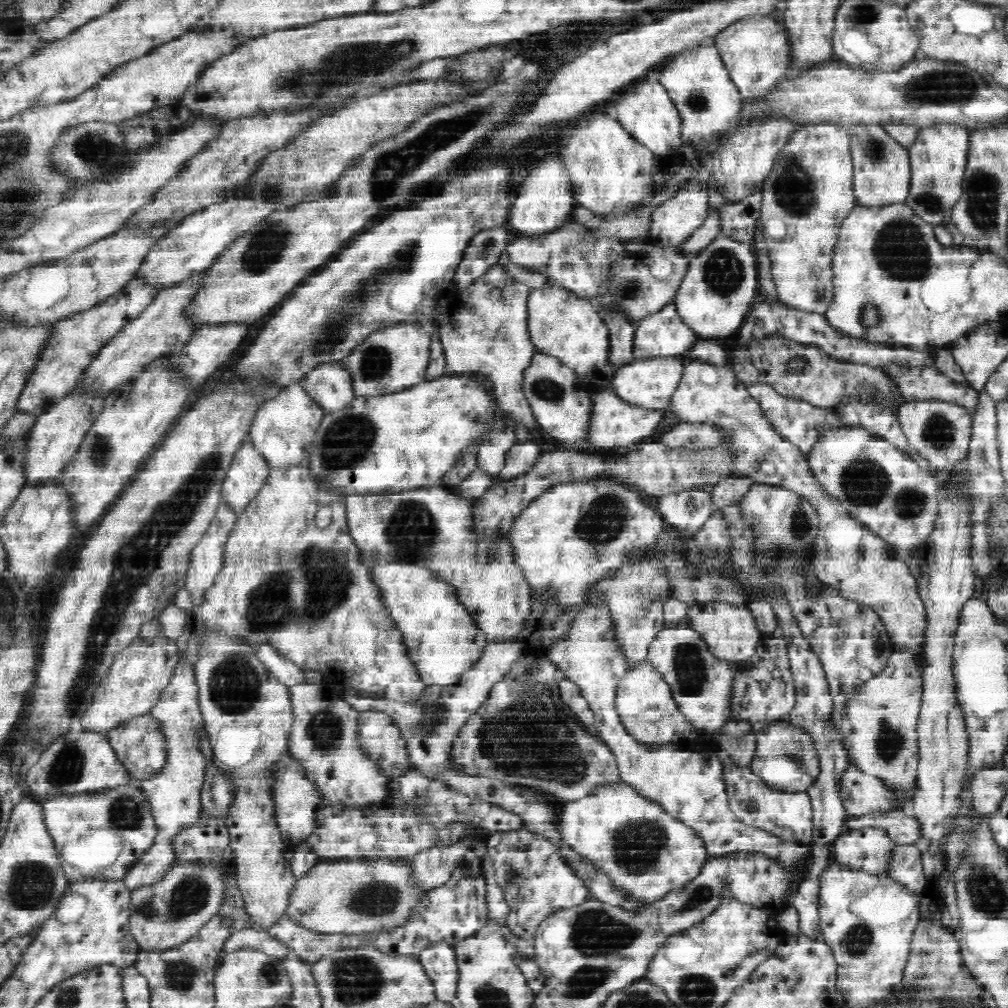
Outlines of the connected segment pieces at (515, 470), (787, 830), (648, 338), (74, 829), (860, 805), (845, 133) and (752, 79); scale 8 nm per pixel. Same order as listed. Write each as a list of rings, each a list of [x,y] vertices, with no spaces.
[[[530,439],[524,443],[515,443],[508,455],[506,454],[506,464],[501,472],[502,476],[506,480],[524,476],[532,470],[542,454],[542,450]]]
[[[720,748],[717,752],[723,761],[723,773],[731,811],[748,826],[773,832],[780,838],[796,840],[802,844],[812,841],[814,830],[813,810],[807,792],[786,793],[769,785],[748,764],[734,762],[732,755]]]
[[[672,302],[653,312],[637,324],[634,359],[652,356],[685,356],[700,336],[680,318]]]
[[[131,779],[126,784],[118,784],[94,793],[84,795],[70,795],[47,800],[43,805],[44,820],[49,833],[54,839],[57,850],[62,850],[66,842],[76,842],[86,834],[92,834],[98,828],[108,828],[118,834],[124,842],[122,854],[98,874],[101,881],[123,881],[128,871],[136,864],[144,853],[155,843],[158,834],[158,825],[152,812],[147,792],[141,783]]]
[[[850,765],[844,773],[843,803],[852,816],[911,812],[917,795],[917,781],[910,788],[891,786],[878,776],[869,775]]]
[[[824,121],[803,124],[788,139],[775,161],[772,172],[763,180],[763,203],[759,218],[770,261],[770,274],[781,302],[787,307],[809,313],[825,314],[832,304],[833,254],[842,221],[857,205],[853,189],[853,162],[850,135],[846,125]]]
[[[754,16],[748,20],[740,20],[720,32],[716,38],[716,46],[720,48],[720,54],[725,67],[730,73],[732,82],[740,90],[742,99],[748,101],[766,98],[776,88],[777,80],[784,75],[786,69],[791,66],[791,48],[788,40],[787,30],[782,22],[774,22],[768,16]]]

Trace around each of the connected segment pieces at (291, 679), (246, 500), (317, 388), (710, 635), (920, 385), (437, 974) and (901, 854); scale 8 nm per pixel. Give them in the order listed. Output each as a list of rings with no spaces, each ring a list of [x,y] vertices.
[[[262,642],[262,644],[256,644],[255,647],[257,655],[267,669],[284,684],[291,687],[306,680],[304,678],[305,669],[286,658],[273,644]]]
[[[242,440],[241,446],[234,450],[231,464],[228,466],[228,471],[221,484],[221,499],[234,507],[234,510],[241,513],[244,508],[256,497],[260,491],[260,486],[264,484],[268,474],[271,472],[272,467],[268,463],[268,459],[262,455],[260,450],[256,449],[256,445]]]
[[[346,358],[336,363],[321,364],[300,382],[327,412],[344,408],[356,397]]]
[[[709,601],[708,603],[690,604],[687,616],[692,628],[702,632],[701,635],[709,644],[711,651],[722,660],[736,662],[754,656],[762,632],[758,628],[755,616],[748,603],[740,605],[722,601]]]
[[[893,366],[887,369],[899,382],[900,390],[903,392],[905,401],[926,400],[935,398],[955,402],[968,408],[970,412],[974,410],[978,391],[970,387],[958,386],[936,369],[926,367],[902,368]]]
[[[437,942],[420,953],[420,962],[436,984],[436,998],[452,1002],[456,998],[456,984],[460,969],[456,948],[447,942]]]
[[[896,845],[893,852],[893,863],[887,874],[902,883],[919,898],[923,898],[927,894],[923,858],[921,850],[916,845]]]

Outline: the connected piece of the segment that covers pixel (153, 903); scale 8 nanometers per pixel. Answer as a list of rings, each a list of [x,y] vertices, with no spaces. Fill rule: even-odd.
[[[176,863],[164,878],[151,887],[131,891],[129,930],[142,951],[168,951],[191,940],[214,916],[222,904],[224,877],[220,869],[194,863]]]

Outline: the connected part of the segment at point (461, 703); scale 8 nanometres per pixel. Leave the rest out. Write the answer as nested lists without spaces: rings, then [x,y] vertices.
[[[516,639],[492,641],[487,644],[482,658],[461,676],[460,681],[452,684],[424,684],[416,700],[372,698],[360,694],[352,686],[340,686],[340,698],[352,704],[356,711],[374,708],[374,710],[382,710],[392,718],[400,731],[400,737],[404,740],[404,751],[406,751],[410,771],[418,771],[431,781],[442,783],[442,787],[448,787],[466,796],[501,804],[507,810],[521,814],[526,820],[525,824],[528,824],[528,829],[541,834],[546,840],[556,842],[561,840],[561,836],[557,827],[557,817],[549,799],[538,802],[526,801],[523,795],[518,794],[508,782],[493,776],[472,776],[465,771],[463,764],[453,754],[456,737],[463,730],[463,726],[481,708],[492,686],[502,680],[502,676],[511,670],[512,664],[523,656],[523,652],[522,643]]]

